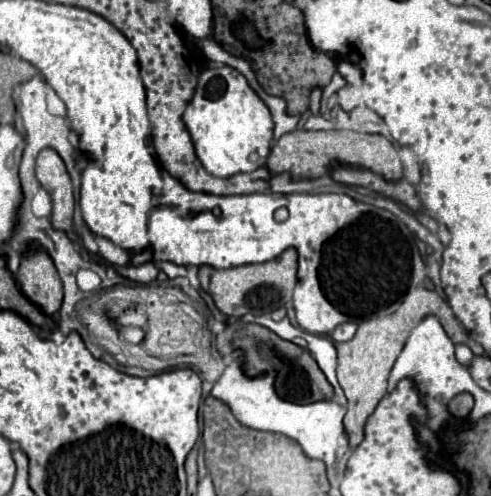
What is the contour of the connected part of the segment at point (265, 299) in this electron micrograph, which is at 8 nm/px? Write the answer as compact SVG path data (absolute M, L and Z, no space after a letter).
M293 248L285 250L279 258L263 264L245 264L229 270L217 270L213 266L199 268L201 288L211 294L217 308L225 316L243 318L245 314L269 314L281 306L289 306L291 292L297 282L297 252Z

